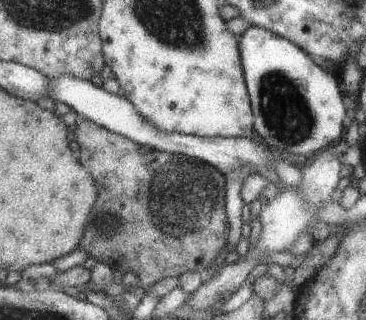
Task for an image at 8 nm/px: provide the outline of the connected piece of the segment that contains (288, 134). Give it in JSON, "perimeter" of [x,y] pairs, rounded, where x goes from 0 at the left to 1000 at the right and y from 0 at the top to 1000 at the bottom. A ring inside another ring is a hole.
{"perimeter":[[[678,78],[656,116],[656,159],[678,291],[689,309],[694,406],[702,425],[738,463],[779,478],[822,481],[842,497],[877,466],[926,447],[943,363],[937,300],[921,269],[921,250],[888,213],[877,213],[872,191],[855,188],[844,166],[790,122],[697,78]]]}

